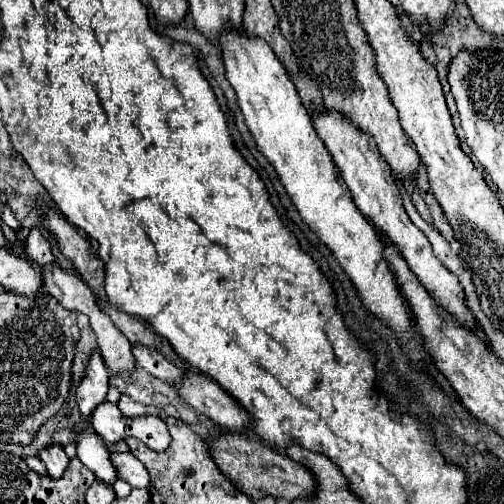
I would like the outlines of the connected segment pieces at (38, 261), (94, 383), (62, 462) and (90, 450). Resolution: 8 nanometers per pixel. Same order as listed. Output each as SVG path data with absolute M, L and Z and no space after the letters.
M31 229L29 237L27 237L27 245L25 245L25 255L31 263L35 263L39 267L45 267L45 265L53 263L51 245L39 229Z
M97 351L97 355L93 355L93 363L89 363L89 375L81 379L75 391L75 399L77 399L83 421L89 421L95 407L105 401L109 391L109 377L111 375L105 363L101 363L101 353Z
M53 445L53 447L47 447L39 453L39 459L47 465L47 471L53 479L59 479L63 475L63 471L67 469L69 465L69 457L67 453L63 451L61 445Z
M87 425L83 431L77 433L77 457L83 461L85 467L89 467L97 479L105 479L105 483L115 483L115 471L109 461L109 451L105 449L101 437L89 429Z

